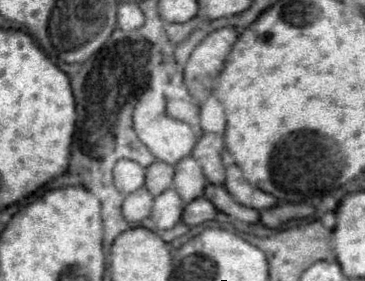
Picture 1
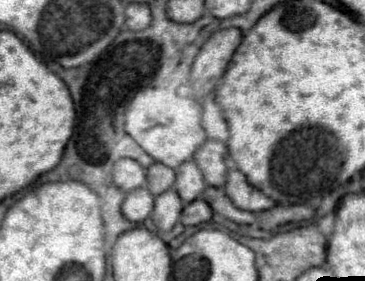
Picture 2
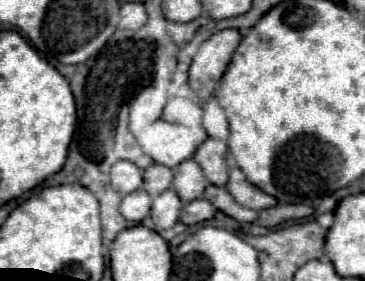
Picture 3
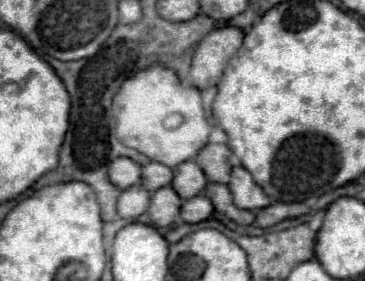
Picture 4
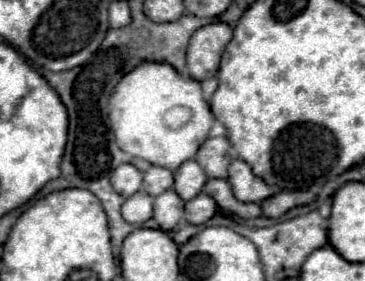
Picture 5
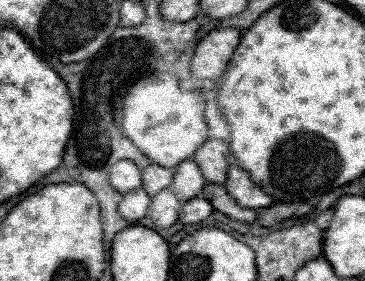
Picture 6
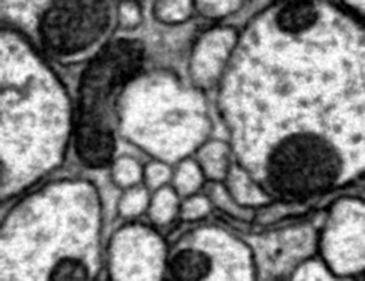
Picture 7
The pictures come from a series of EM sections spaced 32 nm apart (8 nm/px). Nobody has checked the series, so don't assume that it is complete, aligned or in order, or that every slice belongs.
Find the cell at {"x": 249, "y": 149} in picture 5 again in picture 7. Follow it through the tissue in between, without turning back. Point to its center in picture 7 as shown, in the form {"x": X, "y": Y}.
{"x": 309, "y": 99}

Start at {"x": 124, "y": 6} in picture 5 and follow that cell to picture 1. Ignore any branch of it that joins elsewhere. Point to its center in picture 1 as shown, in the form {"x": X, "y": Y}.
{"x": 130, "y": 17}

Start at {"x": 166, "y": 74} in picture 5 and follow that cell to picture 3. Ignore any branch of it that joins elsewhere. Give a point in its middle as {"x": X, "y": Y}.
{"x": 169, "y": 132}

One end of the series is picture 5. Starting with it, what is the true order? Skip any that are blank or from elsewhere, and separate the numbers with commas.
5, 4, 7, 6, 2, 3, 1

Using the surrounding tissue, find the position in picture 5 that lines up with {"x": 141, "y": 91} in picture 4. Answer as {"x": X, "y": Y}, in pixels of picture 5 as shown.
{"x": 140, "y": 90}

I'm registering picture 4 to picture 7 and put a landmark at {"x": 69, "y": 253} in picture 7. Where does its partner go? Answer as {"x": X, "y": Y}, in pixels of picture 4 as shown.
{"x": 72, "y": 254}

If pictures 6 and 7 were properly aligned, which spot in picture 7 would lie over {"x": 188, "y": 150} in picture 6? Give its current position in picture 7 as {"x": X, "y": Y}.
{"x": 189, "y": 148}

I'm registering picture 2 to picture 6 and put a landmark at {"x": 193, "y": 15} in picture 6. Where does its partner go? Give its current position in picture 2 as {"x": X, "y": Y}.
{"x": 197, "y": 15}

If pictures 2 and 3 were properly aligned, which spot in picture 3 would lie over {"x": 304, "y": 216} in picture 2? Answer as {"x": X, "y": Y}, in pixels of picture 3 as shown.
{"x": 303, "y": 213}

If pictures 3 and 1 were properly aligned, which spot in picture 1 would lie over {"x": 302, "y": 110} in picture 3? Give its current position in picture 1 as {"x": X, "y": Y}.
{"x": 306, "y": 105}

